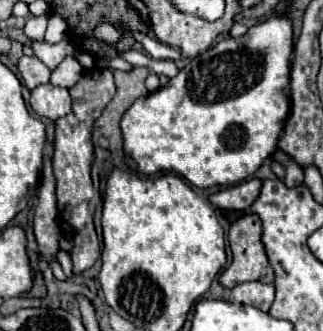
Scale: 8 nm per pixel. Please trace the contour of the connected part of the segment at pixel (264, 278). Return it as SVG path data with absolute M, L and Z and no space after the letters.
M252 213L232 223L228 231L232 263L220 275L220 285L224 289L232 289L246 281L260 281L260 283L274 281L274 271L266 259L260 235L262 235L260 219Z

